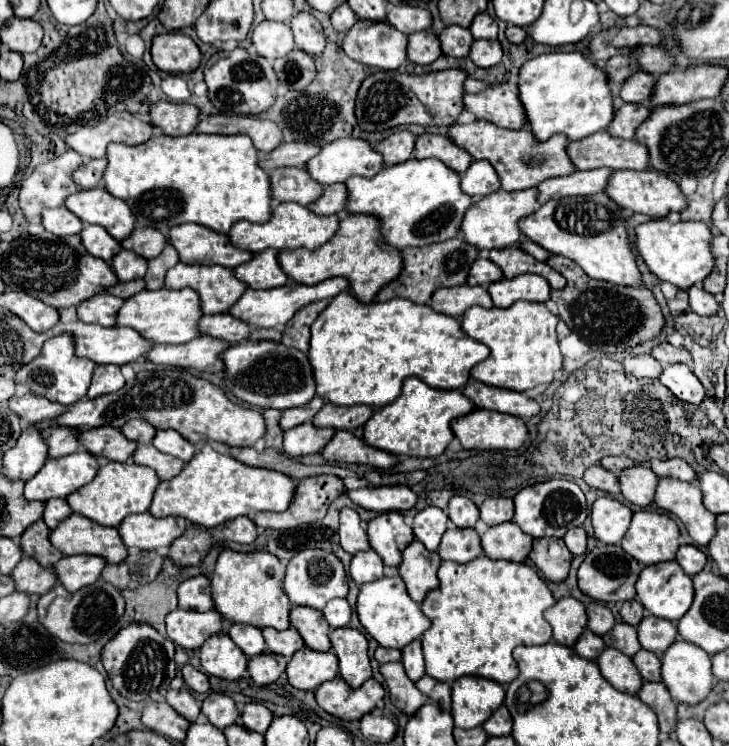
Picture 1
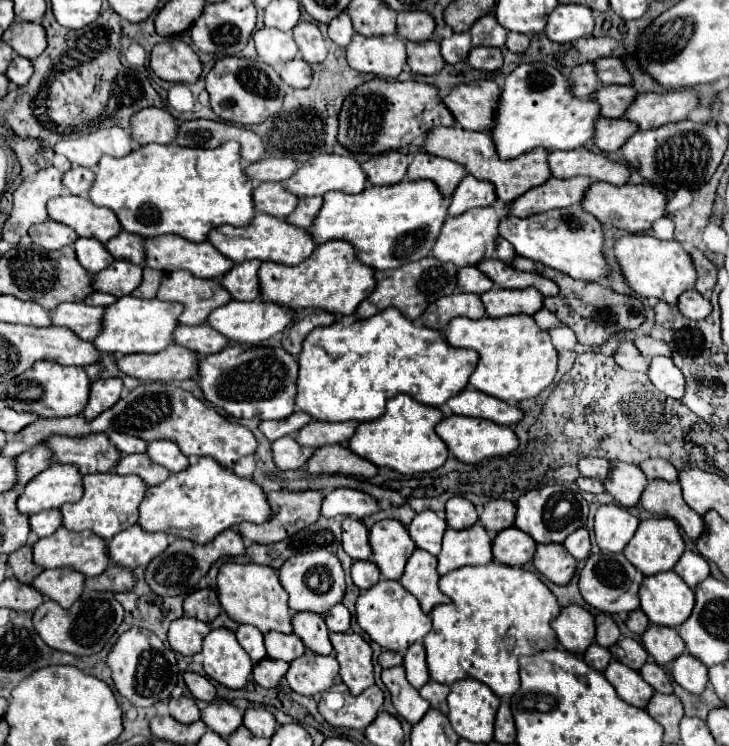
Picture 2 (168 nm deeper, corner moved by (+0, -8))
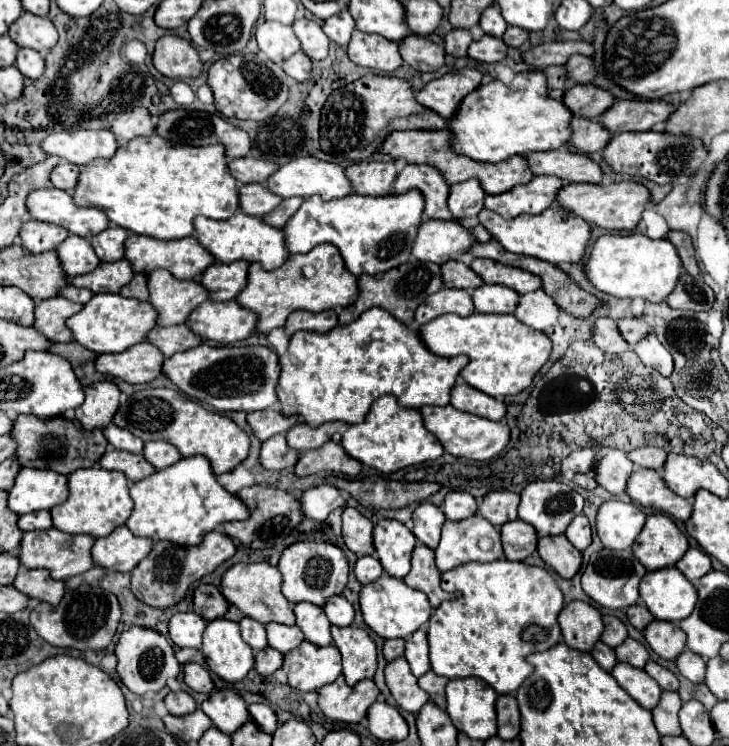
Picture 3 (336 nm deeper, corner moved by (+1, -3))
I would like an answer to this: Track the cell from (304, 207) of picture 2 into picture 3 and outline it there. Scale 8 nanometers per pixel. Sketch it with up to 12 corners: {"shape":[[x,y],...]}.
{"shape":[[289,197],[265,219],[273,227],[283,225],[297,213],[305,199]]}

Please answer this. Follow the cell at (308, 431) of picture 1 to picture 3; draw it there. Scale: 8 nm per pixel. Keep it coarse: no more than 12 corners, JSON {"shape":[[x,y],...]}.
{"shape":[[283,433],[263,441],[265,469],[293,469],[299,459]]}

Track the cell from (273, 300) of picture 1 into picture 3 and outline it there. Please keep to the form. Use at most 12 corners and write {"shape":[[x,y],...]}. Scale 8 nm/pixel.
{"shape":[[205,301],[187,325],[229,345],[257,331],[257,313],[233,301]]}

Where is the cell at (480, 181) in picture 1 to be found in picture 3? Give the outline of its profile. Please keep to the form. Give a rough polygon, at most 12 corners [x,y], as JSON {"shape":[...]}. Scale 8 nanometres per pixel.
{"shape":[[477,179],[455,183],[449,209],[455,219],[477,217],[485,191]]}

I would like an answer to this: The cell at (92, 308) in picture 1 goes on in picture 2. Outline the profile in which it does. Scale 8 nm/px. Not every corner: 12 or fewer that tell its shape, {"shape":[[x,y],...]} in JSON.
{"shape":[[82,302],[58,304],[54,326],[70,328],[80,340],[94,340],[104,308]]}

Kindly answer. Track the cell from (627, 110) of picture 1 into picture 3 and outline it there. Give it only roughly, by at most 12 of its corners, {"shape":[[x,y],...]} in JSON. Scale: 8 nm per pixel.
{"shape":[[573,117],[571,143],[583,153],[603,151],[609,131],[601,123]]}

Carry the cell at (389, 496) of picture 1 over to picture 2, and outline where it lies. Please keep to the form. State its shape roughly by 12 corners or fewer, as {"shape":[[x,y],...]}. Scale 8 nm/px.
{"shape":[[348,488],[330,490],[320,514],[362,520],[378,512],[376,500]]}

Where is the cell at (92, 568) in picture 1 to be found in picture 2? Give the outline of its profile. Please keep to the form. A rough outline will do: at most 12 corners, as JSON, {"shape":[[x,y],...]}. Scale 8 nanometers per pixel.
{"shape":[[68,568],[38,574],[30,586],[70,608],[84,590],[84,576]]}

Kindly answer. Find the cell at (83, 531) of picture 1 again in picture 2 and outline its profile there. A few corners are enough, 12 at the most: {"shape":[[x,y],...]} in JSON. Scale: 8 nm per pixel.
{"shape":[[62,526],[32,546],[34,564],[86,578],[108,568],[106,542]]}

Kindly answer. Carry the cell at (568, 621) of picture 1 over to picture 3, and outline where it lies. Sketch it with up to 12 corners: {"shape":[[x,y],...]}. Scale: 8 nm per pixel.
{"shape":[[583,601],[559,613],[563,641],[591,651],[603,633],[601,613]]}

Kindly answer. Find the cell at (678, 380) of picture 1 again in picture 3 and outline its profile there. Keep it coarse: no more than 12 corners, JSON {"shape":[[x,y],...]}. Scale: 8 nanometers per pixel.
{"shape":[[655,335],[635,345],[639,359],[671,377],[673,357]]}

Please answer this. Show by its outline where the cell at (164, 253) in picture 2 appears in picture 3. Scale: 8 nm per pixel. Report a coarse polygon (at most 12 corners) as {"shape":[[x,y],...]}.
{"shape":[[129,235],[125,259],[135,273],[163,267],[199,281],[215,263],[195,237],[161,241]]}

